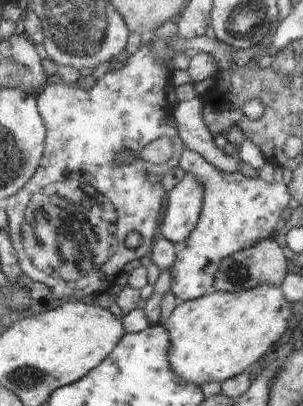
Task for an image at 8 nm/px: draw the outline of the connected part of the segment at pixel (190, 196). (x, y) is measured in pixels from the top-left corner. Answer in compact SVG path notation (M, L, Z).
M186 174L167 196L167 210L158 233L171 244L185 242L202 210L203 184L195 176Z

